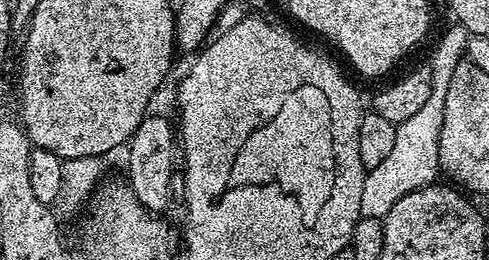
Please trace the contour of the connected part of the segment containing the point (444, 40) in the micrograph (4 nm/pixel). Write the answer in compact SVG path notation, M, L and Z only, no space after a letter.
M459 24L452 27L440 38L440 43L432 50L430 65L432 68L432 87L426 104L410 120L402 120L396 128L394 148L390 156L378 164L378 168L367 171L362 188L361 218L384 219L406 196L406 192L414 192L418 188L426 188L441 177L442 171L439 162L439 136L442 135L443 113L446 109L446 92L450 83L450 76L460 60L465 59L465 50L468 46L469 33Z

